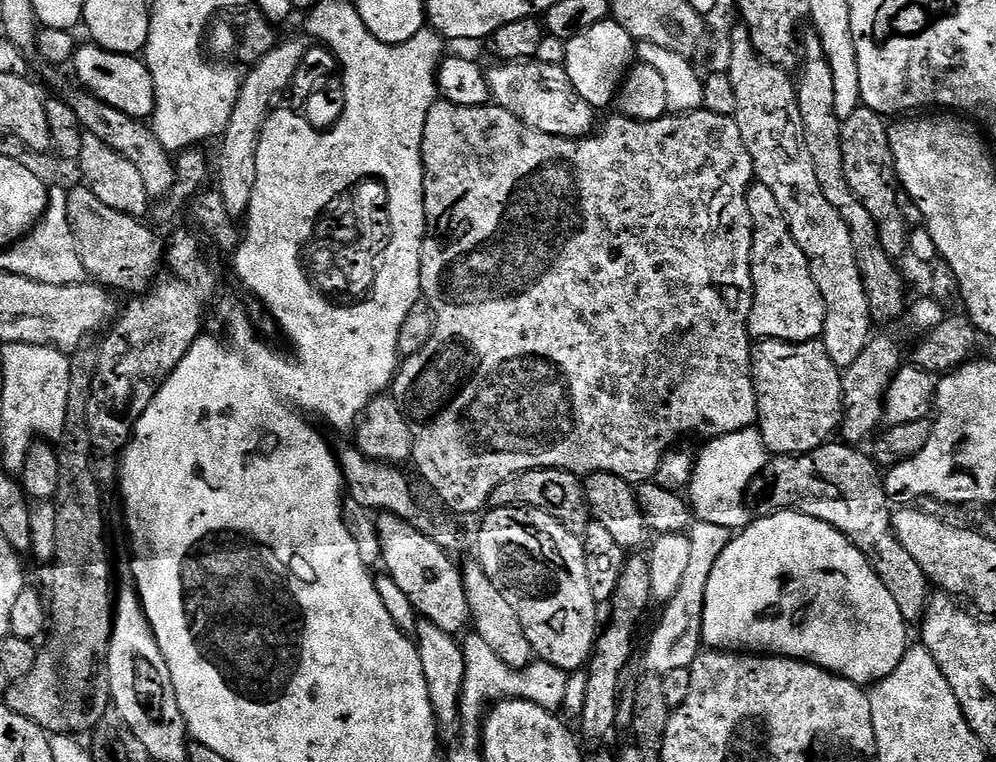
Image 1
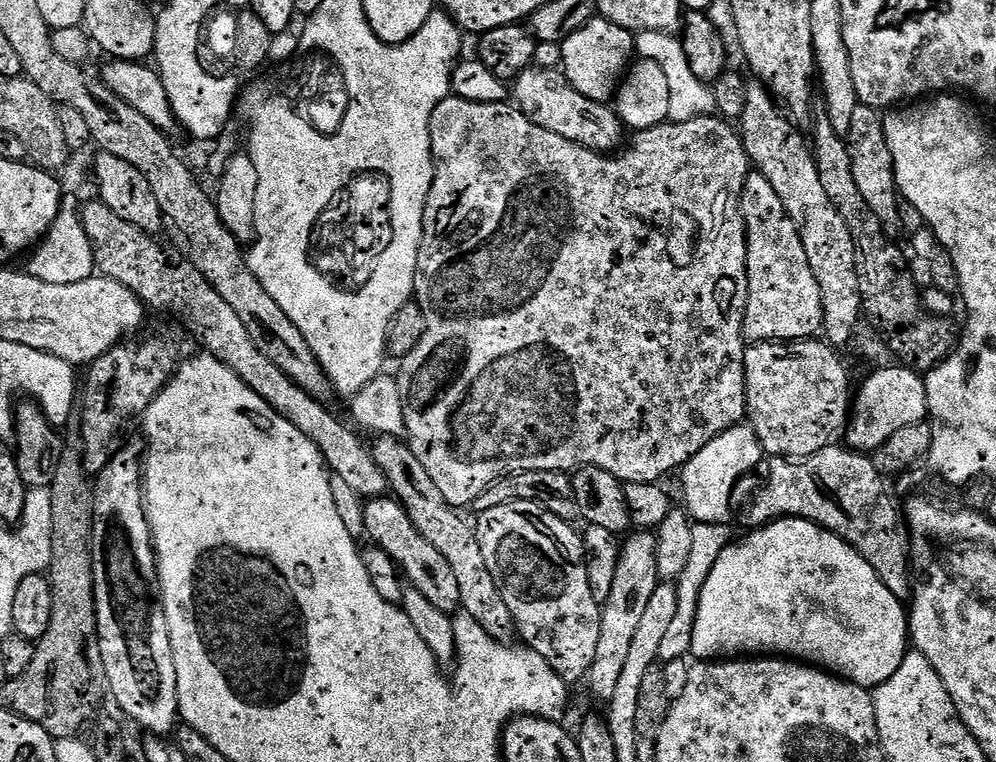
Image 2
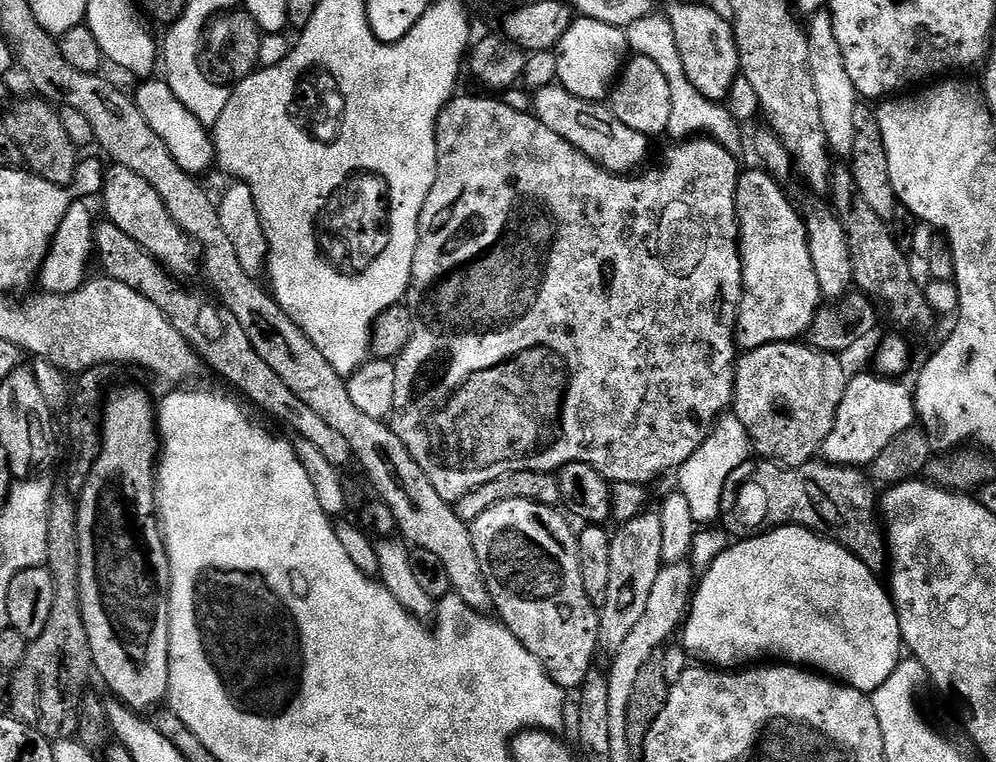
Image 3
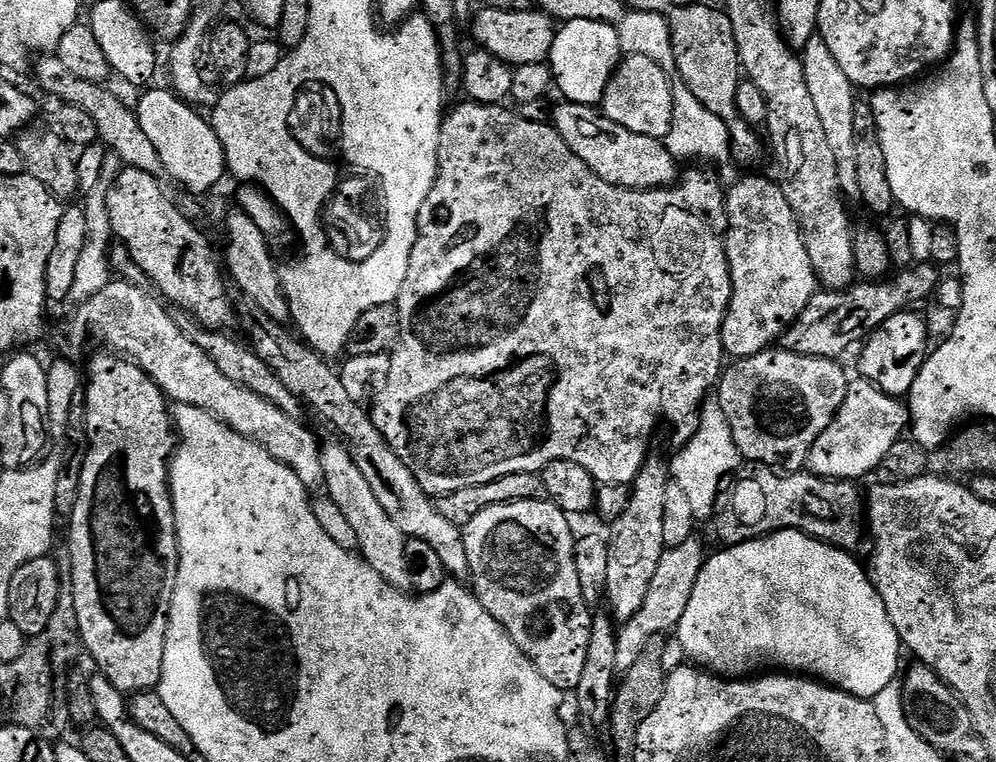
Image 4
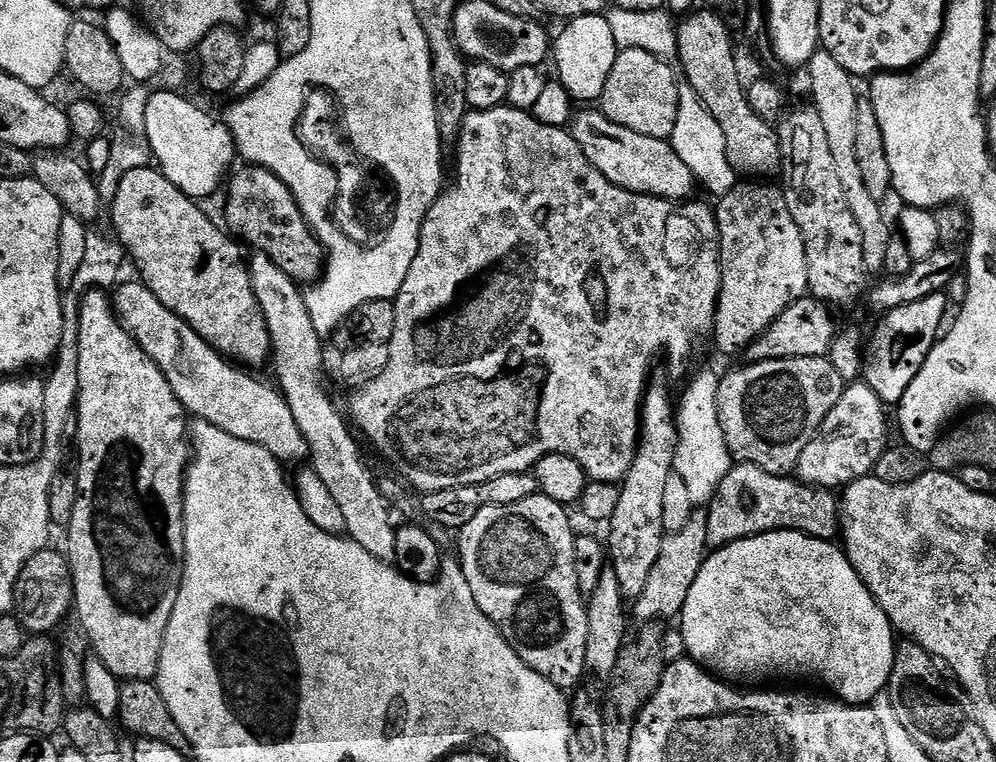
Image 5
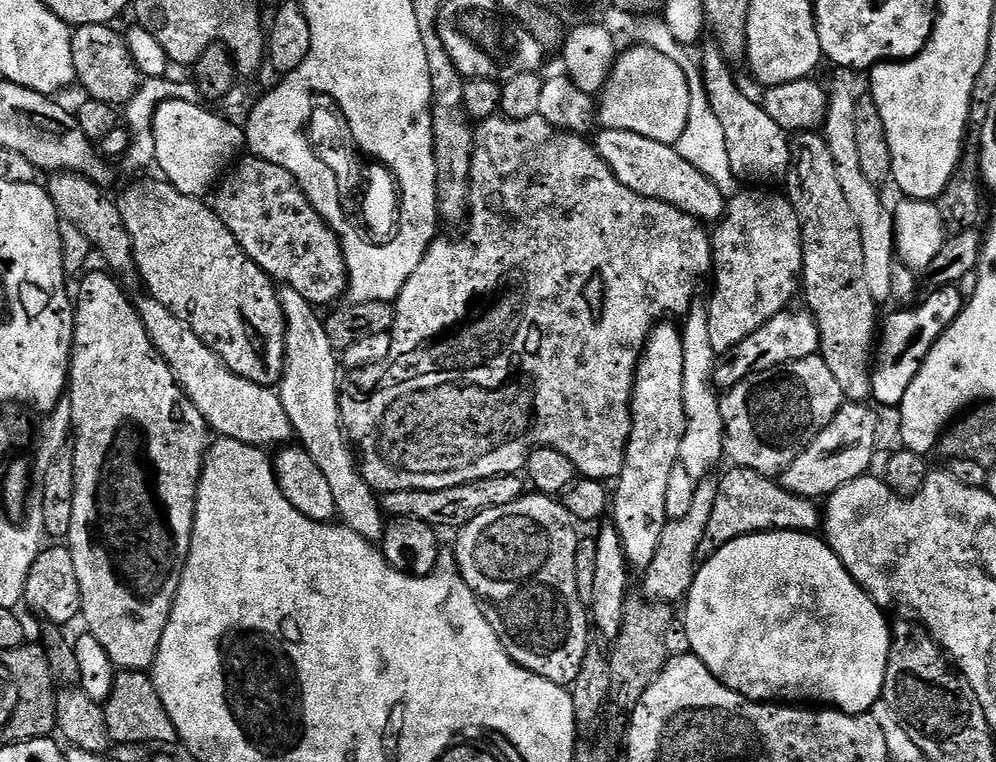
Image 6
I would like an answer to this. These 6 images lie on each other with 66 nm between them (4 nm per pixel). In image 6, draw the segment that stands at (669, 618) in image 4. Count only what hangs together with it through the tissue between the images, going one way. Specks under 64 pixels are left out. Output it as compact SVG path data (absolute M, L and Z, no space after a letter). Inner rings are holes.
M715 475L705 476L697 483L690 510L682 518L669 520L662 530L662 538L658 538L658 550L654 550L654 562L650 562L650 566L642 572L643 595L647 599L657 602L680 602L687 597L696 577L698 546L702 540L702 534L706 532L706 522L710 522L710 510L714 510L714 502L718 502L719 485L720 481Z

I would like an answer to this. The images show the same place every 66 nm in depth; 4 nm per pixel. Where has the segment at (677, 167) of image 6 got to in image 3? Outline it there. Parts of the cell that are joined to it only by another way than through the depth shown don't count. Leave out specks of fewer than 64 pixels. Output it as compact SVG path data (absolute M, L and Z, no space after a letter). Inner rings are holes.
M558 82L535 89L533 96L536 97L533 98L530 108L540 119L542 126L554 130L558 138L566 138L570 146L586 154L586 158L593 160L599 168L605 168L617 176L626 176L643 169L649 163L647 162L649 137L638 134L638 130L630 130L626 122L618 122L611 107L578 98Z

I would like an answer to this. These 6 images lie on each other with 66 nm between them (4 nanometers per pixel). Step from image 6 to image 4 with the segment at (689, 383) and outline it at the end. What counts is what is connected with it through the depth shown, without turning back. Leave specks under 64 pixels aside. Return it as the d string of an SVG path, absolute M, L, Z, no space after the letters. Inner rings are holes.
M719 399L705 400L704 407L700 410L700 425L694 438L690 438L690 442L683 445L677 452L680 453L674 458L671 457L670 460L671 479L678 486L682 486L682 491L688 496L697 521L711 521L726 481L742 464L740 450Z

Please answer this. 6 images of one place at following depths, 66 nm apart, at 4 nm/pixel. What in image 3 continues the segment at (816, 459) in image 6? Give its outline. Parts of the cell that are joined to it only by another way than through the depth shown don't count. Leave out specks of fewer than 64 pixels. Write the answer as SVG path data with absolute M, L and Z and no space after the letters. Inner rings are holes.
M871 371L861 376L853 375L846 386L842 406L834 418L834 430L826 434L822 456L827 463L841 464L847 468L867 469L902 434L917 423L916 398L911 387L908 388L896 378L885 378Z

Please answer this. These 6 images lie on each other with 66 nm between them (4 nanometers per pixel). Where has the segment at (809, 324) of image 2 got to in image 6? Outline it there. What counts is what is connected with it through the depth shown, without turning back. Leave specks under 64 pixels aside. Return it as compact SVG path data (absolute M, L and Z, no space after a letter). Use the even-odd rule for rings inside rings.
M752 186L741 190L727 201L724 215L715 225L712 237L712 297L706 300L710 324L710 346L717 352L725 352L742 338L750 338L758 326L770 322L774 314L785 311L792 299L797 299L804 270L804 246L800 243L800 219L787 195Z

